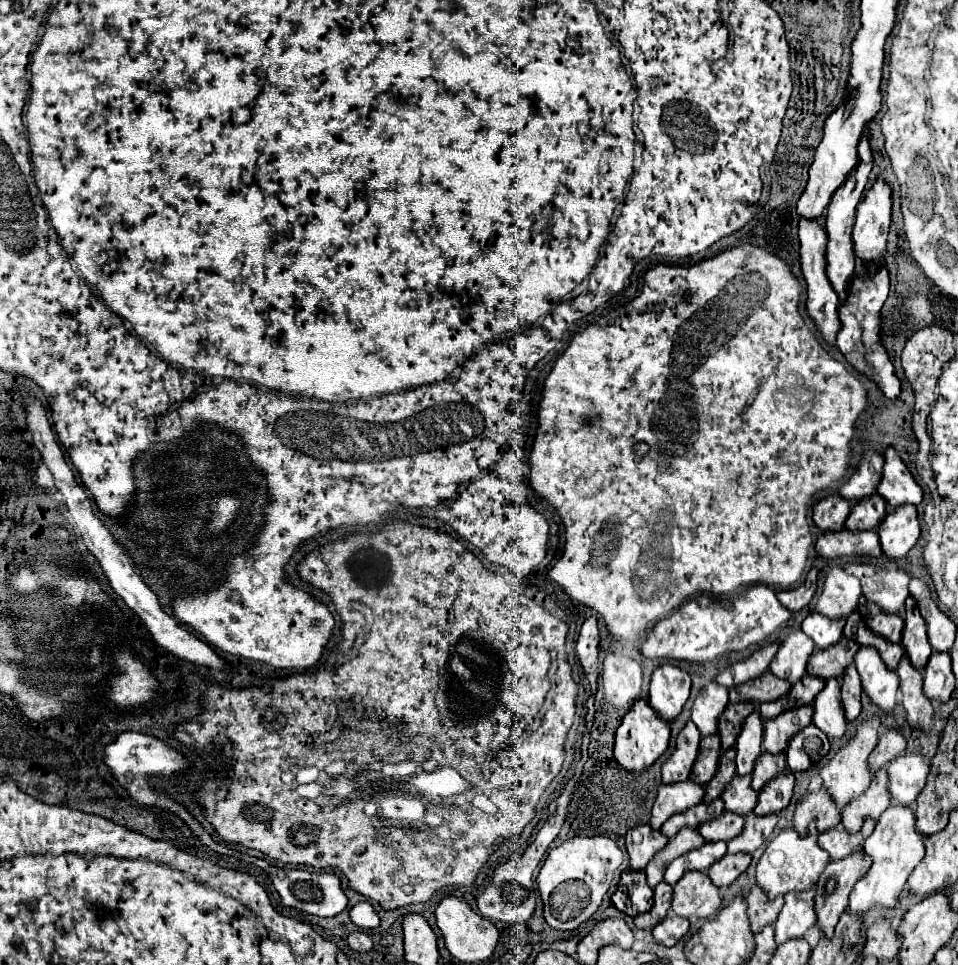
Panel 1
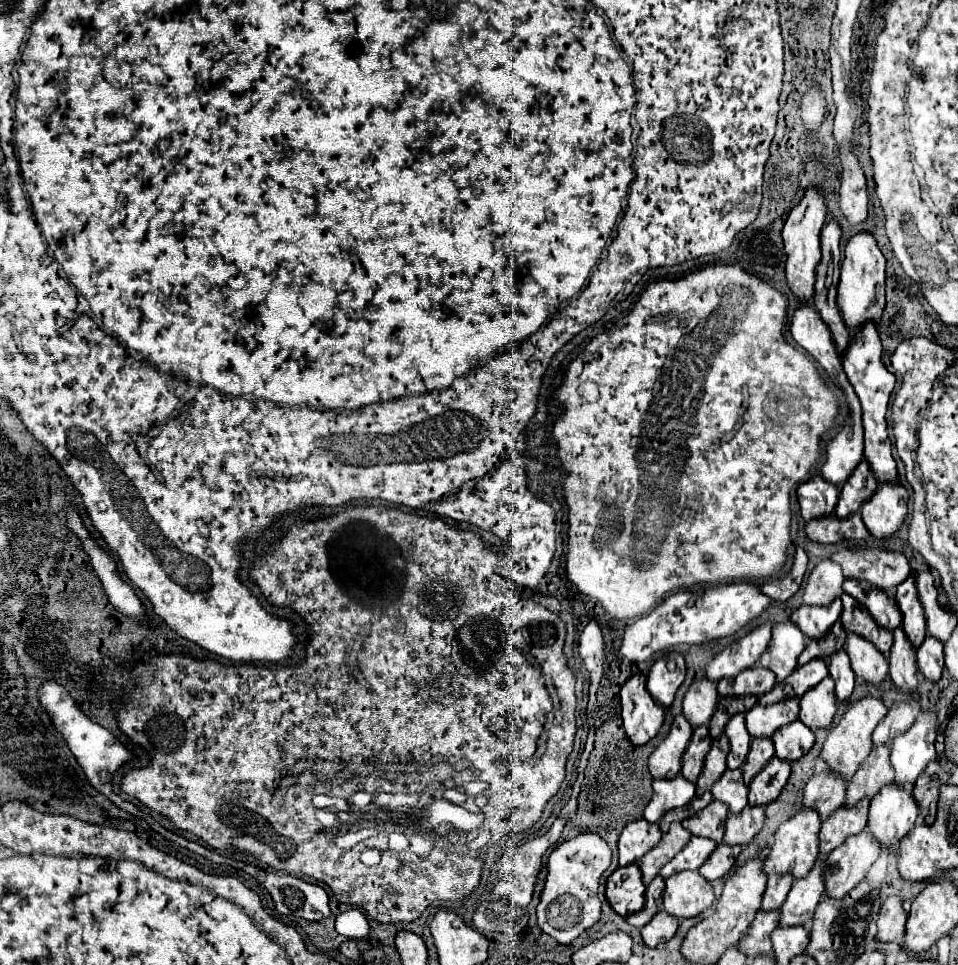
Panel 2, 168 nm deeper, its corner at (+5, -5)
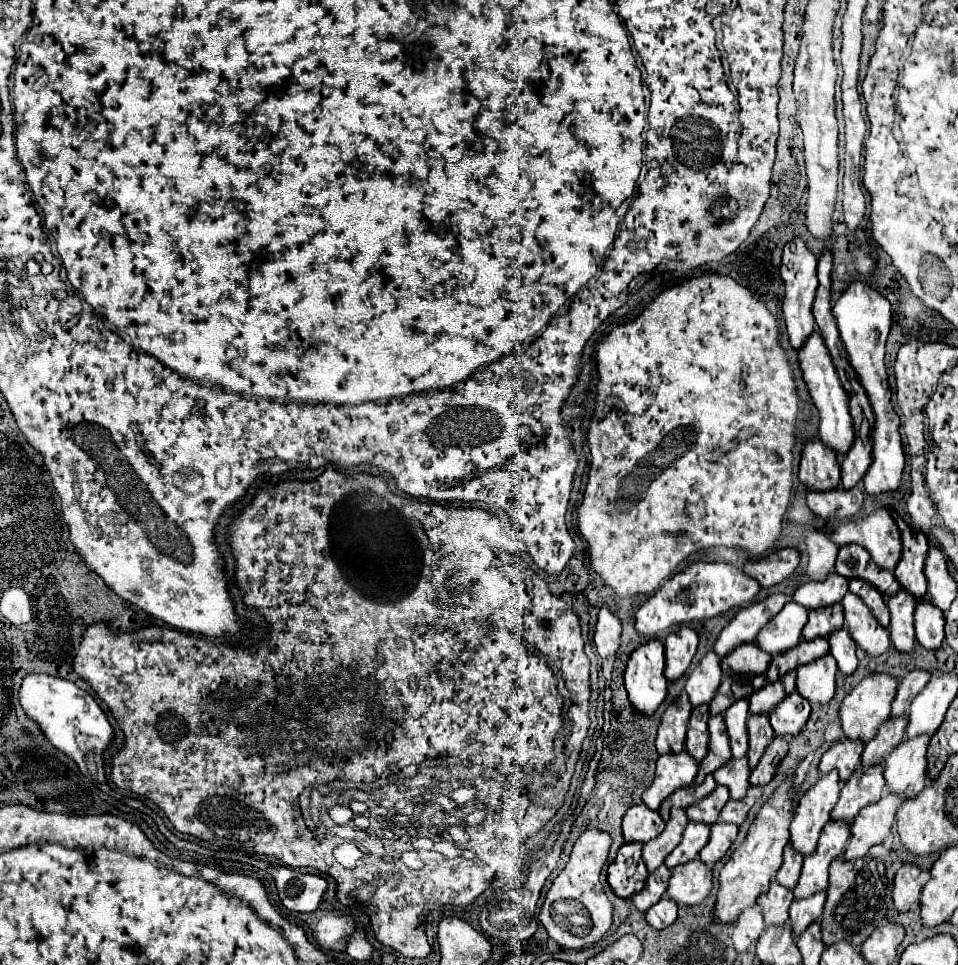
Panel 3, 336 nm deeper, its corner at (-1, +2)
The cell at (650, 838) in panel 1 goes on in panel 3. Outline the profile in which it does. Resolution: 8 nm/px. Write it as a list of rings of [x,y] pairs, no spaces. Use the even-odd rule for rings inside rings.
[[[637,803],[629,807],[623,817],[623,835],[627,843],[641,841],[647,843],[653,837],[661,835],[665,823],[657,811],[651,811],[645,803]]]

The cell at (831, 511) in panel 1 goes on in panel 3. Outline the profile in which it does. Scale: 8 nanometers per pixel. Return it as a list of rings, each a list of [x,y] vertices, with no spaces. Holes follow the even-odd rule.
[[[819,439],[807,441],[801,451],[799,479],[805,487],[817,487],[817,491],[837,487],[841,481],[837,451],[827,447]]]

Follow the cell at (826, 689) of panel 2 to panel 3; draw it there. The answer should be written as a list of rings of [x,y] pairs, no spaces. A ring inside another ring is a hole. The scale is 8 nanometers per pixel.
[[[831,653],[797,667],[797,691],[811,703],[829,703],[835,693],[837,663]]]

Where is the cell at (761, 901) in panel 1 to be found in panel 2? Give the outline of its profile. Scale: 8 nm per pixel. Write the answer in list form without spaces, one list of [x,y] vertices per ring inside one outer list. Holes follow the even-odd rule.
[[[785,874],[785,876],[769,876],[767,888],[763,892],[761,910],[769,912],[769,910],[779,908],[785,902],[787,892],[791,890],[791,884],[793,884],[793,878],[789,874]]]

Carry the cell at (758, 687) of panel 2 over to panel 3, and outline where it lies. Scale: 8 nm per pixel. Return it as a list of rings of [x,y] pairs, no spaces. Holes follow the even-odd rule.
[[[743,643],[725,657],[725,663],[729,665],[731,673],[759,675],[759,673],[767,671],[769,659],[771,659],[771,655],[761,651],[755,643]]]

